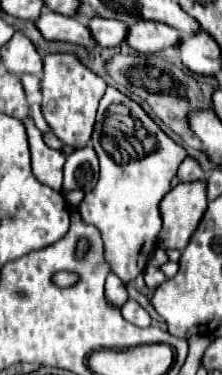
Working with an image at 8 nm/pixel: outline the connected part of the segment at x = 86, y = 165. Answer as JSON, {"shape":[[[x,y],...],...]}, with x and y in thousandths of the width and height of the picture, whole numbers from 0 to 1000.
{"shape":[[[410,384],[347,395],[302,416],[284,507],[374,507],[410,512],[446,475],[446,427]]]}

